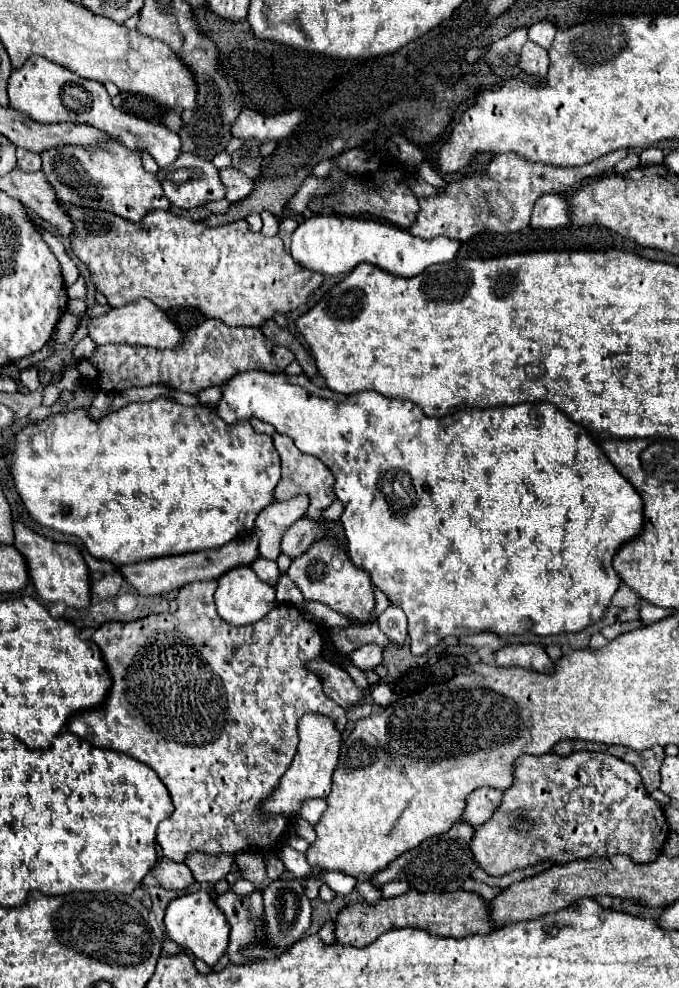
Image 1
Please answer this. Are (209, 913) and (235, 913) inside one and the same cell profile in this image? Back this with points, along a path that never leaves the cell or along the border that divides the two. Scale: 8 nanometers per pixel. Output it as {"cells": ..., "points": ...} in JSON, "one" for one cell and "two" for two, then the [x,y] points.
{"cells":"two","points":[[215,899],[216,905],[222,910],[222,913],[224,913],[225,918],[228,920],[229,923],[230,936],[226,954]]}

